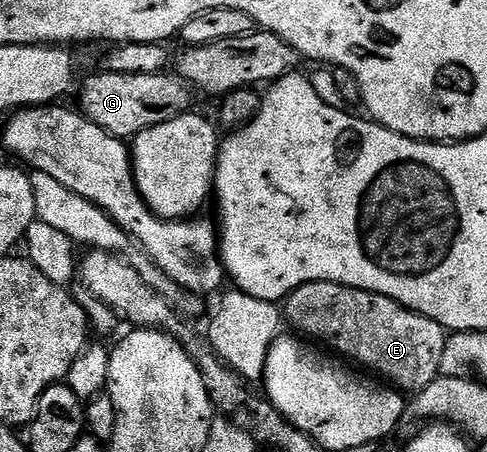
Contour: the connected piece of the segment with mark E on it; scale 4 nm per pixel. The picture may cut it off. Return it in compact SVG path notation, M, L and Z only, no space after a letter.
M312 282L300 286L291 296L286 297L284 320L289 327L291 324L295 328L291 329L299 337L309 338L347 361L355 360L355 362L350 361L355 365L363 364L363 366L358 366L365 369L367 373L377 374L387 385L393 386L403 394L422 392L425 388L427 391L442 375L442 359L448 335L446 329L440 326L440 322L436 322L432 318L424 318L420 314L400 306L392 298L384 298L380 294L356 290L336 282Z

